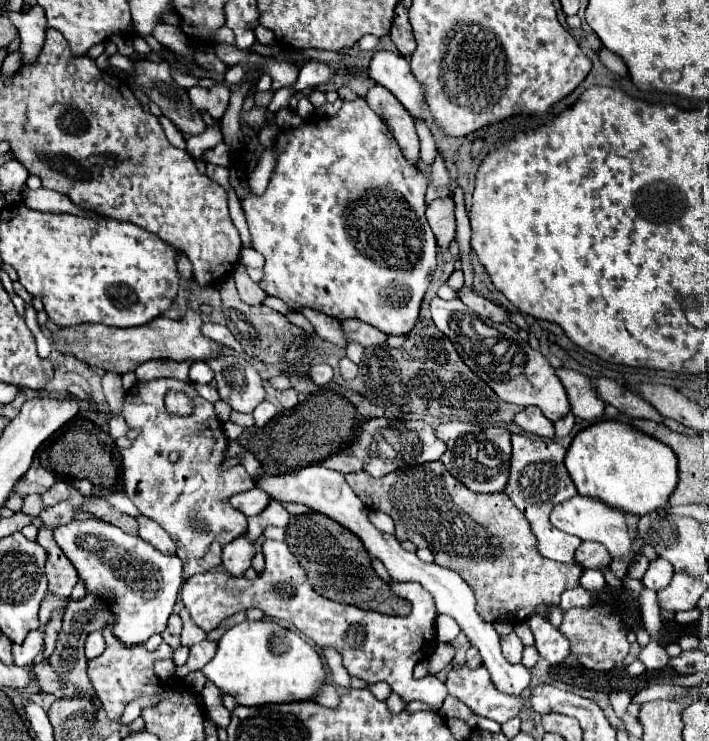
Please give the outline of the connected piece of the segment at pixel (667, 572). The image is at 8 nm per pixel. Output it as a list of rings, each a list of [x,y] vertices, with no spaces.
[[[657,558],[655,562],[649,564],[649,570],[643,576],[643,586],[651,588],[655,592],[663,590],[665,586],[669,586],[671,578],[673,578],[673,568],[669,566],[669,562],[665,562],[663,558]]]

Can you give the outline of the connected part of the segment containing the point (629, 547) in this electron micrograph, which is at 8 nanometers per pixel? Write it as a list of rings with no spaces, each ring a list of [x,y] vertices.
[[[577,494],[571,500],[565,500],[561,506],[555,506],[553,508],[551,522],[553,522],[555,528],[559,528],[559,530],[563,530],[567,534],[575,534],[581,540],[589,540],[589,542],[603,544],[613,560],[621,560],[629,568],[637,560],[637,552],[633,550],[635,540],[629,536],[627,522],[625,522],[625,514],[623,512],[617,512],[617,510],[613,510],[613,508],[609,508],[609,506],[593,500],[593,498],[581,498]]]

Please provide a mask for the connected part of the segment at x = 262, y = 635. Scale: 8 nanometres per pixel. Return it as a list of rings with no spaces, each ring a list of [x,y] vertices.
[[[245,620],[229,628],[219,640],[217,654],[201,672],[209,682],[219,686],[223,694],[235,696],[243,706],[313,698],[315,690],[325,682],[323,664],[315,648],[297,632],[265,620]]]

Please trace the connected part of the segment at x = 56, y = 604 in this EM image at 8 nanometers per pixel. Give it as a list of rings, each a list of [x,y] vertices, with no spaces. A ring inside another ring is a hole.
[[[45,594],[41,608],[39,608],[39,622],[47,624],[51,620],[53,612],[59,612],[65,606],[67,606],[67,600],[61,600],[59,596],[53,596],[53,594]]]

